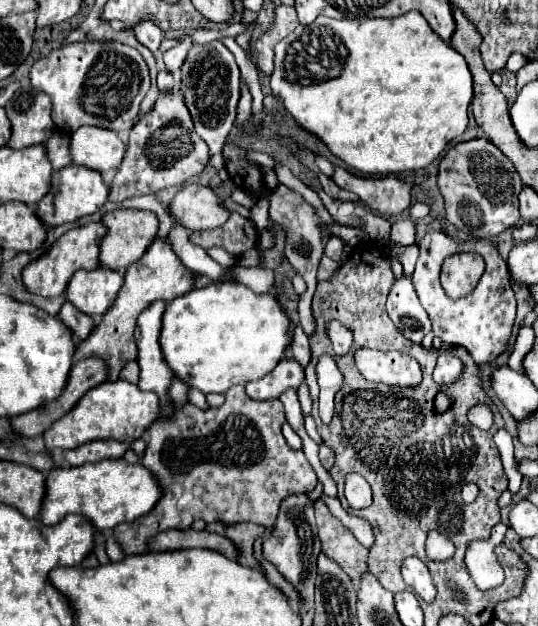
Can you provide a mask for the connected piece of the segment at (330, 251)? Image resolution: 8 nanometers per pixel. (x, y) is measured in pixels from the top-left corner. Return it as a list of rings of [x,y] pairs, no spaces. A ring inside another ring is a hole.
[[[330,238],[330,240],[328,240],[328,244],[326,244],[326,256],[328,256],[328,258],[340,260],[342,250],[344,250],[344,242],[342,242],[342,240],[338,240],[338,238]]]

